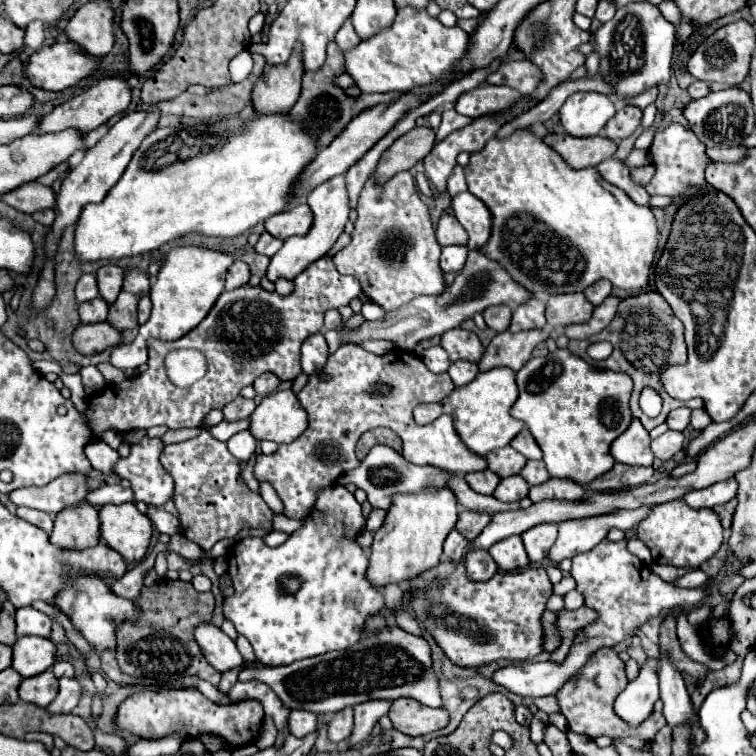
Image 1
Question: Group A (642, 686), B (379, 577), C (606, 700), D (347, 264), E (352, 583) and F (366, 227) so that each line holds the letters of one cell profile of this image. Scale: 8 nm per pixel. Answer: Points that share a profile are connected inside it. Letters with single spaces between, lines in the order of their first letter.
A
B
C
D F
E

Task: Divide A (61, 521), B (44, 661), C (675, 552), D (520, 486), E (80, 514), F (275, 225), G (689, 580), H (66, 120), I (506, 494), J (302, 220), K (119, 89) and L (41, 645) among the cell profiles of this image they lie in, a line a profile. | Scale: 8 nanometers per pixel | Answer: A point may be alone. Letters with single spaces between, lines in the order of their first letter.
A E
B L
C
D I
F J
G
H K

